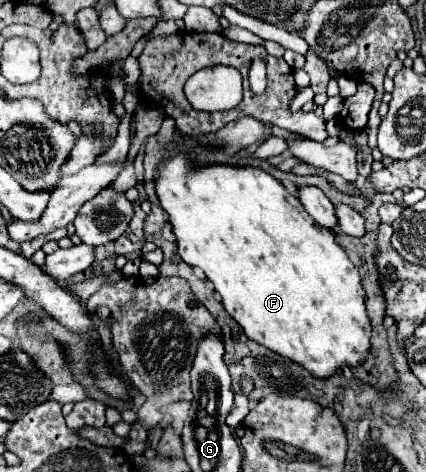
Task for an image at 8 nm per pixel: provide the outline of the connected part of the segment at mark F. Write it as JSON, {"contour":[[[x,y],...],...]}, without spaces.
{"contour":[[[177,155],[159,167],[155,189],[177,235],[181,259],[205,271],[221,295],[225,311],[243,327],[251,341],[305,367],[305,371],[317,379],[333,377],[343,367],[357,367],[367,359],[371,323],[365,309],[365,289],[359,271],[335,241],[335,205],[321,189],[301,187],[297,199],[275,177],[261,169],[229,165],[193,169],[187,155]]]}

